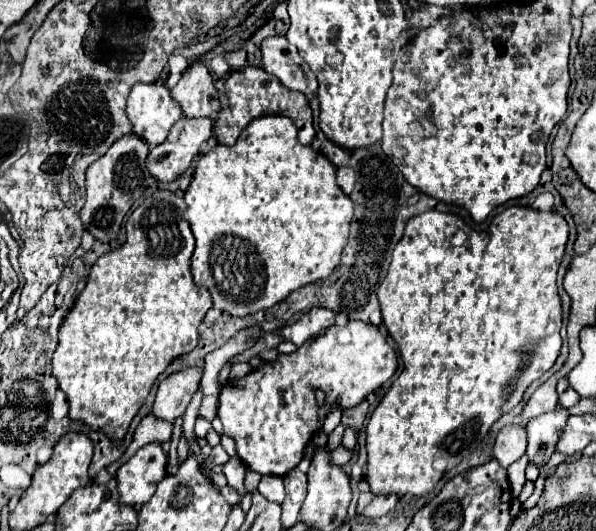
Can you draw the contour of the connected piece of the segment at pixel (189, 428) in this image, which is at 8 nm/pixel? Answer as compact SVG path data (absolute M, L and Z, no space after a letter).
M199 388L195 394L193 394L193 400L191 404L187 406L187 412L183 414L183 436L187 440L187 446L189 446L189 452L199 456L201 452L201 446L197 444L197 436L195 436L195 418L197 418L197 412L199 412L199 406L203 402L205 394L203 394L203 388Z

